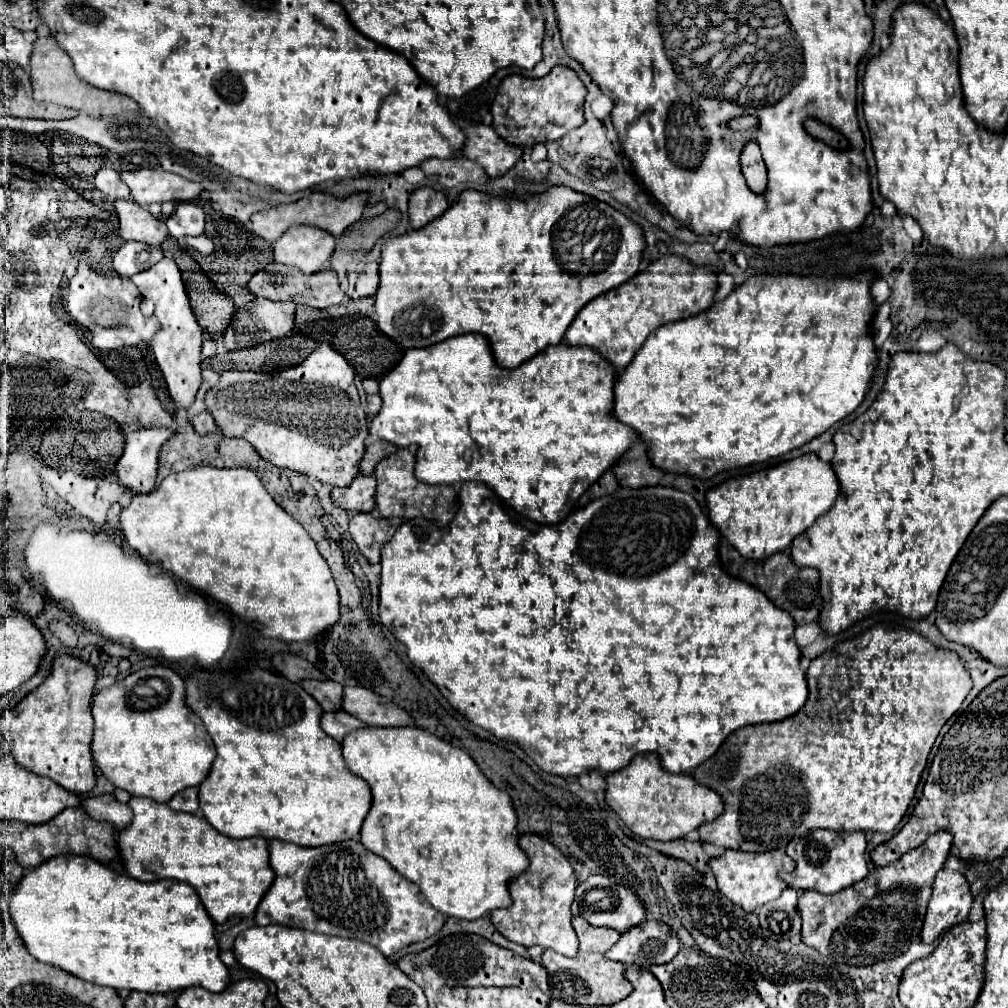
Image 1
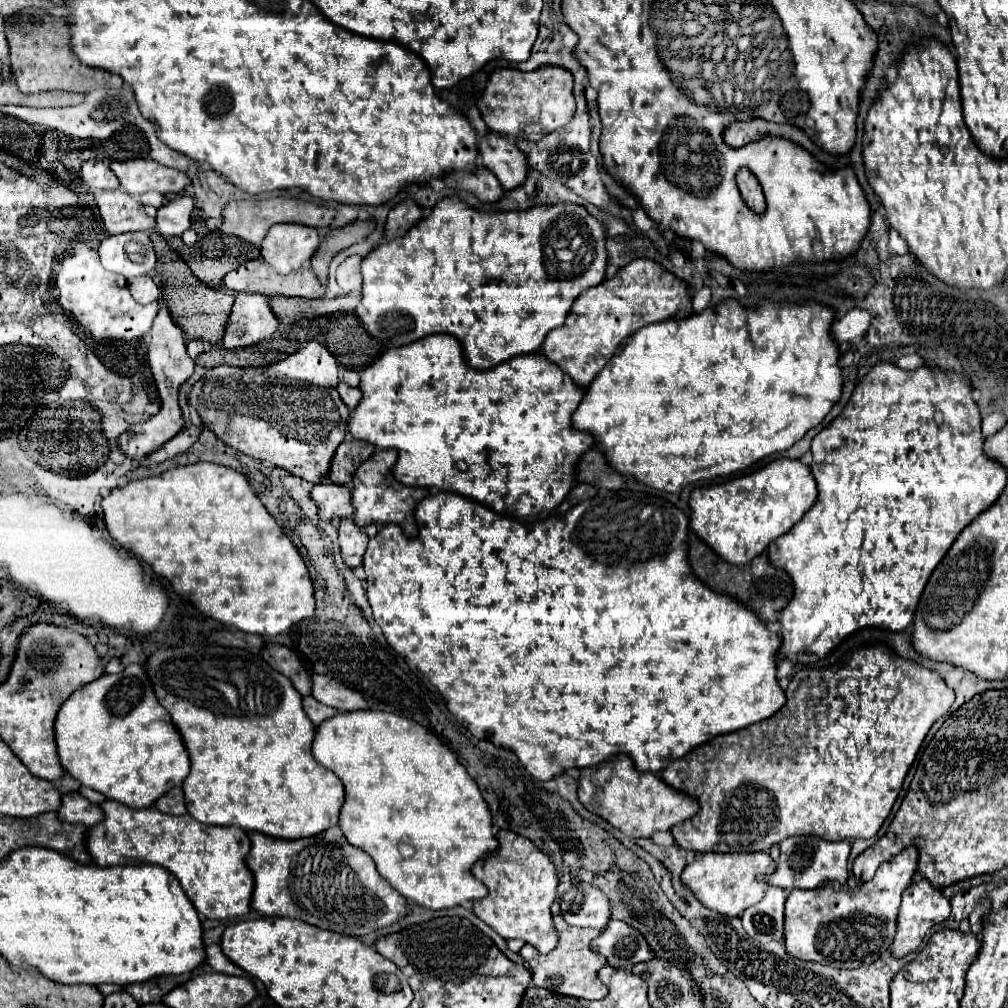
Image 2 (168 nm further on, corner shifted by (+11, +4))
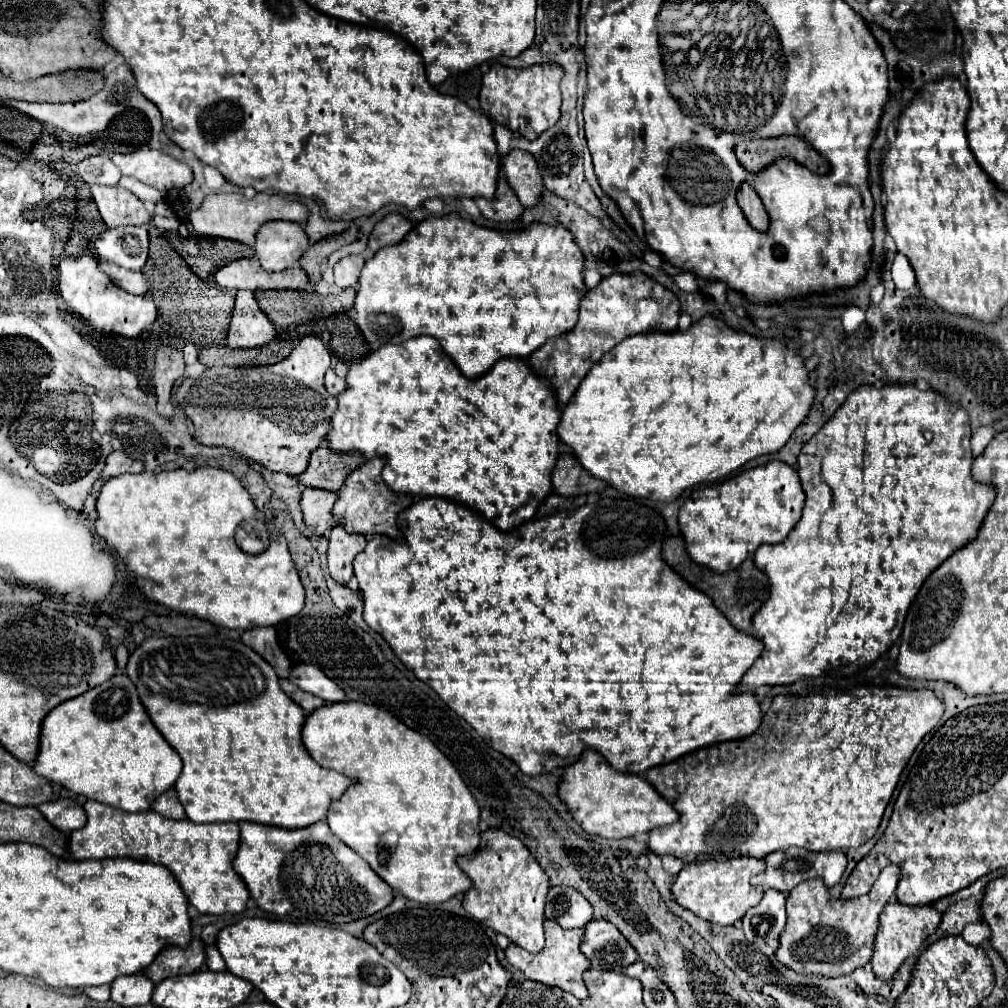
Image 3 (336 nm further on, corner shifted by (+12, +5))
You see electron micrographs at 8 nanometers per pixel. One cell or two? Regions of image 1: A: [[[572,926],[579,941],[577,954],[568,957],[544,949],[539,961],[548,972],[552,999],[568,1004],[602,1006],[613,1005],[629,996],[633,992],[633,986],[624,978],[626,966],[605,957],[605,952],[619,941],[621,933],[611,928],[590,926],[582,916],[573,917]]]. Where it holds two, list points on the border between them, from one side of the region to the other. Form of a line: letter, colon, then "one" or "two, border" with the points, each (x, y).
A: one

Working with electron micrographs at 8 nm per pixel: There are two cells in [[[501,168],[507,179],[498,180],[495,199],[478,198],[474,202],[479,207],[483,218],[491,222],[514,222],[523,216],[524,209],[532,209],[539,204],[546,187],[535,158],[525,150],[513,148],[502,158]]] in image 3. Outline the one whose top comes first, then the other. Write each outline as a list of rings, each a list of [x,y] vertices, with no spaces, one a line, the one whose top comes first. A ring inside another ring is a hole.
[[[513,148],[502,158],[501,168],[507,177],[506,183],[515,191],[523,207],[535,208],[546,187],[533,155],[525,150]]]
[[[498,180],[495,199],[475,199],[483,218],[491,222],[514,222],[523,216],[523,204],[505,180]]]

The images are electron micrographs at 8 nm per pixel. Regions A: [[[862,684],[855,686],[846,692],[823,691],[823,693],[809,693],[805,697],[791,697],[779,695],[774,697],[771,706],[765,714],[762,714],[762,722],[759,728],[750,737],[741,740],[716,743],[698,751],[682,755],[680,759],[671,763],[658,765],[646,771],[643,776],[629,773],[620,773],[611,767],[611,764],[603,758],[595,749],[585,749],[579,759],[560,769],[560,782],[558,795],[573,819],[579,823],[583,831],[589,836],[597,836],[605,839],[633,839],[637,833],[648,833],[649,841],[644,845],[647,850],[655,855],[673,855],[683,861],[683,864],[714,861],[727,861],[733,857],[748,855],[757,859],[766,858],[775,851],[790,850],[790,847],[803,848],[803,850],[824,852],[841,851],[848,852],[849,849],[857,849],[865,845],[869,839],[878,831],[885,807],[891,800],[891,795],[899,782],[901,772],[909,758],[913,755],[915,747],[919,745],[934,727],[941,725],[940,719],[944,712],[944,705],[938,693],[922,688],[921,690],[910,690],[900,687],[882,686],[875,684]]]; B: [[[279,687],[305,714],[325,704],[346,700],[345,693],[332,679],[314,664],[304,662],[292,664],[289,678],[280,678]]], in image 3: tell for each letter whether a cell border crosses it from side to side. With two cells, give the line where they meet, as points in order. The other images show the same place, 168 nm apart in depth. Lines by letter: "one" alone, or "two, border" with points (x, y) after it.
A: two, border (642, 777), (670, 805), (677, 815), (677, 818), (670, 824), (656, 826), (647, 832)
B: two, border (287, 678), (296, 686), (306, 692), (315, 694), (326, 703)

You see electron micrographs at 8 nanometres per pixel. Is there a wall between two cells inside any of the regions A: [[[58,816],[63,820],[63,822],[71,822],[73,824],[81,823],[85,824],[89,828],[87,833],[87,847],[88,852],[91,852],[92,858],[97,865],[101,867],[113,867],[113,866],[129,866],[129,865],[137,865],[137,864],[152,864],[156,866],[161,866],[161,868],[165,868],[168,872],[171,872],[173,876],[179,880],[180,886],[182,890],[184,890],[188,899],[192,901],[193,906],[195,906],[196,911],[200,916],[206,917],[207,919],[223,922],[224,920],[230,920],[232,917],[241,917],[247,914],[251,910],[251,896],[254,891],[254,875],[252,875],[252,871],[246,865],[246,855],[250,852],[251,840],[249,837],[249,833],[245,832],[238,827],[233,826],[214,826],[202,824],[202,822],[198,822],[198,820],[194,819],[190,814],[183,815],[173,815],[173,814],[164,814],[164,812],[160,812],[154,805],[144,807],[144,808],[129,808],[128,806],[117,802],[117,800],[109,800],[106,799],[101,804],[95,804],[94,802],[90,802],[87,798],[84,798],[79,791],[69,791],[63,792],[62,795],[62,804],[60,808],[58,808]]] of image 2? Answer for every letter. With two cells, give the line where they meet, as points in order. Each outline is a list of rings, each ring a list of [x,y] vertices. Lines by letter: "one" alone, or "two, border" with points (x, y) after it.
A: two, border (101, 804), (104, 818), (89, 829)

